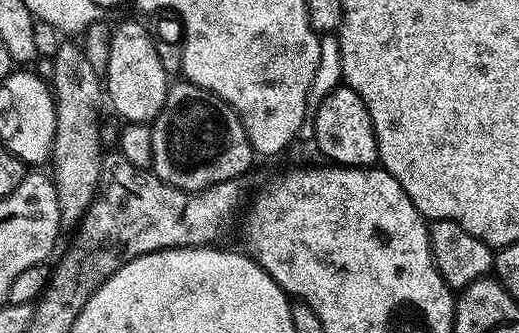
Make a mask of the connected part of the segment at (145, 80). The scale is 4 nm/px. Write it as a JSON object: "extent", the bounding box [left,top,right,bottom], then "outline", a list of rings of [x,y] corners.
{"extent":[105,22,169,123],"outline":[[[123,22],[111,34],[111,47],[107,50],[105,94],[111,97],[111,106],[123,117],[124,123],[154,123],[165,104],[169,79],[163,62],[159,59],[160,47],[139,22]]]}

